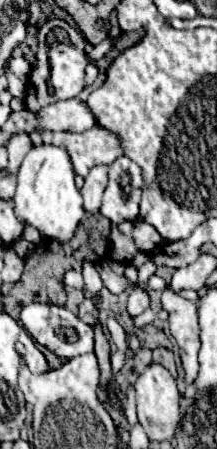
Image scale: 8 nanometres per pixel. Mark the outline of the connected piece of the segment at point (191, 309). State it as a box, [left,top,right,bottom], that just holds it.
[161,289,199,383]

